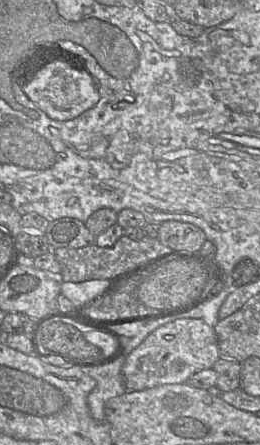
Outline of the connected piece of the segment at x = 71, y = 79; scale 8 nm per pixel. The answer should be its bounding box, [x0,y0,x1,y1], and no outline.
[20,60,100,121]

